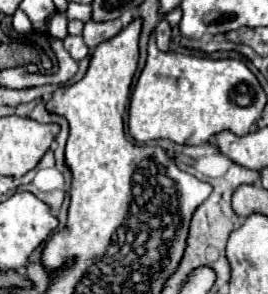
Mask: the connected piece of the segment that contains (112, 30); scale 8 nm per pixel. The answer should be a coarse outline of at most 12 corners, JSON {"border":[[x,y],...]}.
{"border":[[87,21],[83,39],[89,49],[115,37],[121,21]]}

